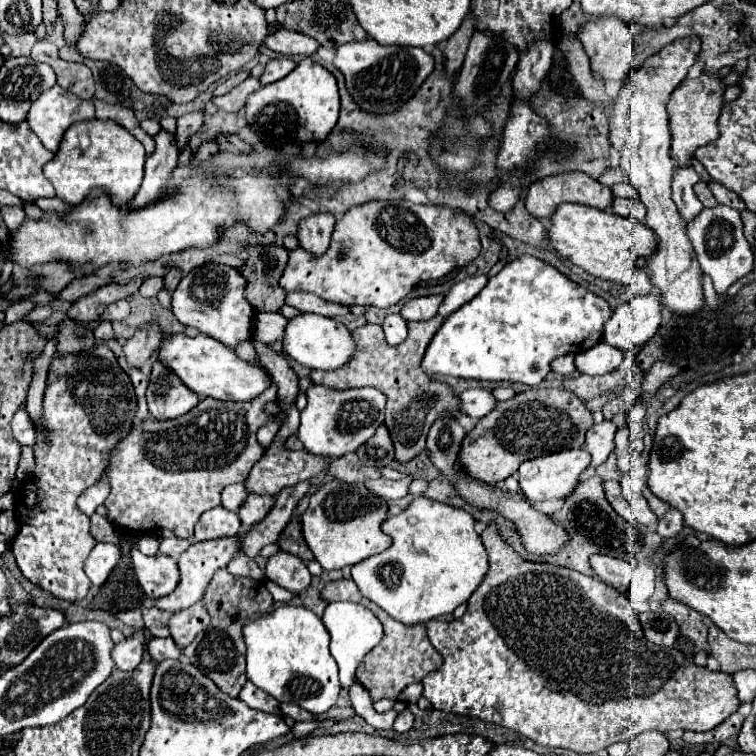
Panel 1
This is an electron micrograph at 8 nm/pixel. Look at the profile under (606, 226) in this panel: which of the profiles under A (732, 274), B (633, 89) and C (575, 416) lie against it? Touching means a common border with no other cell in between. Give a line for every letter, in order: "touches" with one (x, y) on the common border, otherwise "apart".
A: apart
B: touches (656, 240)
C: apart

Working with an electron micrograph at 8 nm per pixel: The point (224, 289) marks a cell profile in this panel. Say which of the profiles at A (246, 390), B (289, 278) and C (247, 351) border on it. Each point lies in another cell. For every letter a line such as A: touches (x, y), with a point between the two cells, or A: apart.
A: touches (215, 339)
B: apart
C: touches (243, 342)

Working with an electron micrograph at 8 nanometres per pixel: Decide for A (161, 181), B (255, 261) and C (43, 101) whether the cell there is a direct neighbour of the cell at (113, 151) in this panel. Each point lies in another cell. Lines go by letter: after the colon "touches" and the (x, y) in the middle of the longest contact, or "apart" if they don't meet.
A: touches (141, 182)
B: apart
C: touches (67, 129)

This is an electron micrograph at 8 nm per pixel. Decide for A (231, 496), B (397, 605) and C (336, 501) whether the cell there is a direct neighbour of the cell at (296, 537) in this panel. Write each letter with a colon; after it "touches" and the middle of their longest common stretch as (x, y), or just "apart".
A: apart
B: apart
C: touches (304, 539)

